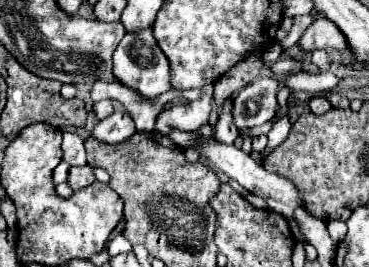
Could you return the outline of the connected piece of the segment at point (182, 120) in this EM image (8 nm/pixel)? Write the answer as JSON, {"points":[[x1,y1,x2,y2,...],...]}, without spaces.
{"points":[[205,82,205,86,201,86,199,100,193,100,189,104,173,104,165,110,165,114,159,114,155,130,161,134,169,134,169,130,177,126,179,130,191,132,209,124,209,116,213,110,213,86,213,82]]}

